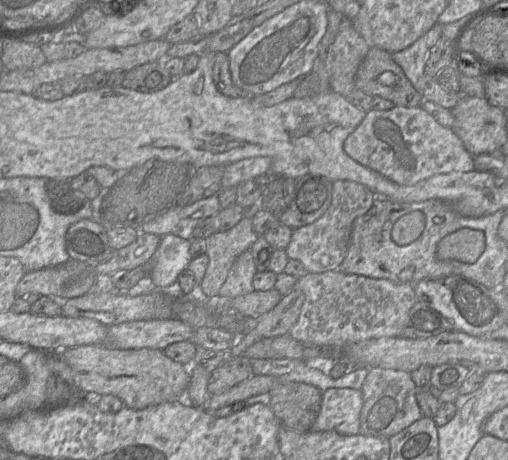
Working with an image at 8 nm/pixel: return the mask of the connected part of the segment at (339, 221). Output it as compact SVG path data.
M336 180L332 184L332 188L332 201L326 212L313 223L293 229L291 241L285 248L288 257L302 262L306 270L310 273L339 270L348 252L354 220L358 216L367 213L377 198L375 193L368 187L351 180Z

